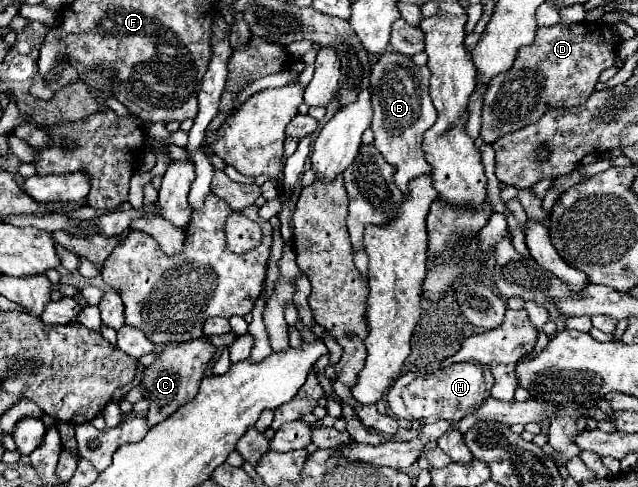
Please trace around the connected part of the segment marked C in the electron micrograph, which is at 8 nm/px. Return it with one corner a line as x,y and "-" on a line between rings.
197,338
191,342
181,342
181,344
167,344
155,358
155,362
151,362
145,370
143,370
143,378
139,380
139,384
143,386
143,398
149,400
149,410
147,410
147,424
155,426
161,420
169,418
179,406
191,402
199,390
199,382
205,376
207,364
211,362
211,358
217,354
217,348
205,338

